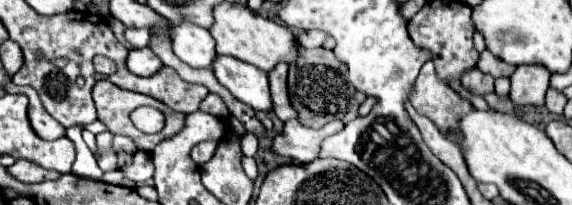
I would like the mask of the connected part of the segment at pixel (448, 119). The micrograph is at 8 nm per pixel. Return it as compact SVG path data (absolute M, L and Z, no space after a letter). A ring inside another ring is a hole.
M426 60L416 78L416 92L410 98L418 114L430 118L446 138L454 144L462 144L462 134L458 134L458 122L466 112L476 110L464 96L454 92L444 84L436 72L434 62Z

